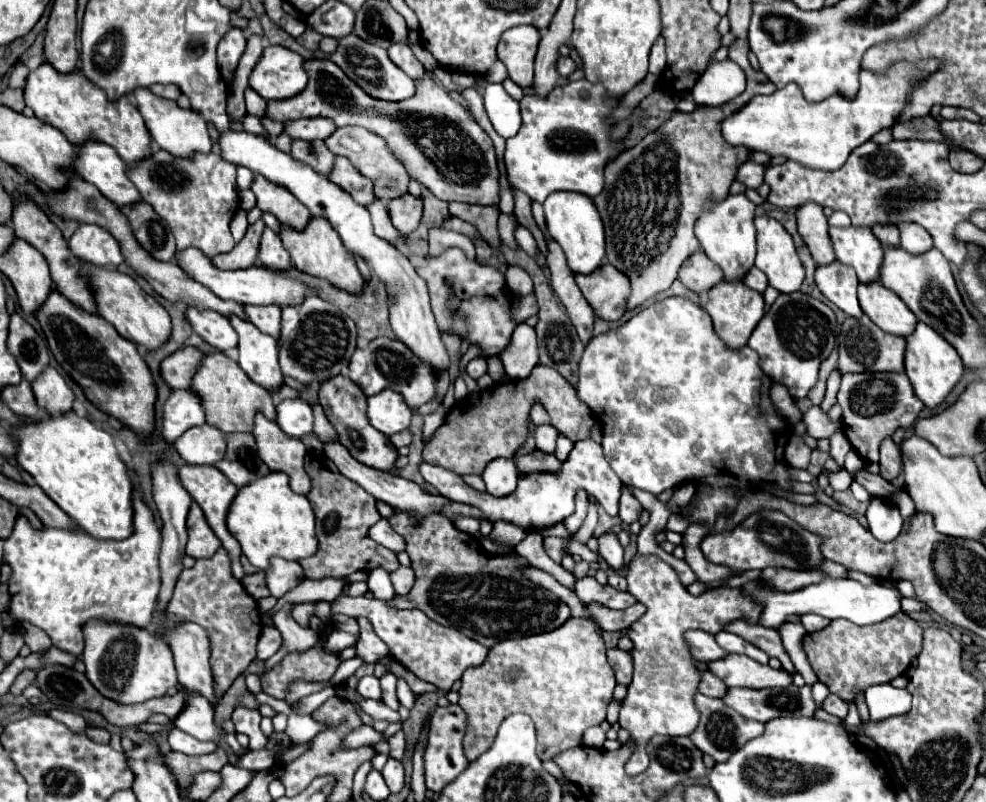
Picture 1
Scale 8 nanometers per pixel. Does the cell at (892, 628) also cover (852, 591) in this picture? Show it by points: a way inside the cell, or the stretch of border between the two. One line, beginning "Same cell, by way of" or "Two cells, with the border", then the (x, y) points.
Two cells, with the border (830, 620), (841, 618), (855, 625), (869, 626), (882, 623), (902, 611)

